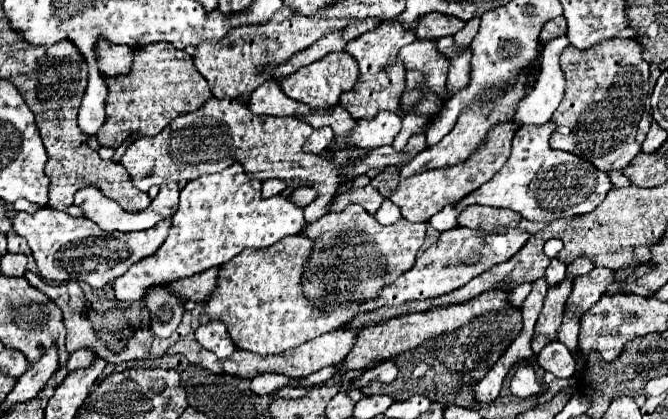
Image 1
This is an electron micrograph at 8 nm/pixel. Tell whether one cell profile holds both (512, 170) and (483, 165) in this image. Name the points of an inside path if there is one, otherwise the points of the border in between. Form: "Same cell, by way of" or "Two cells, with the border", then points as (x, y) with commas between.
Two cells, with the border (463, 197), (472, 193), (475, 189), (481, 188), (481, 185), (492, 179), (493, 175), (508, 161), (512, 140), (518, 126)

